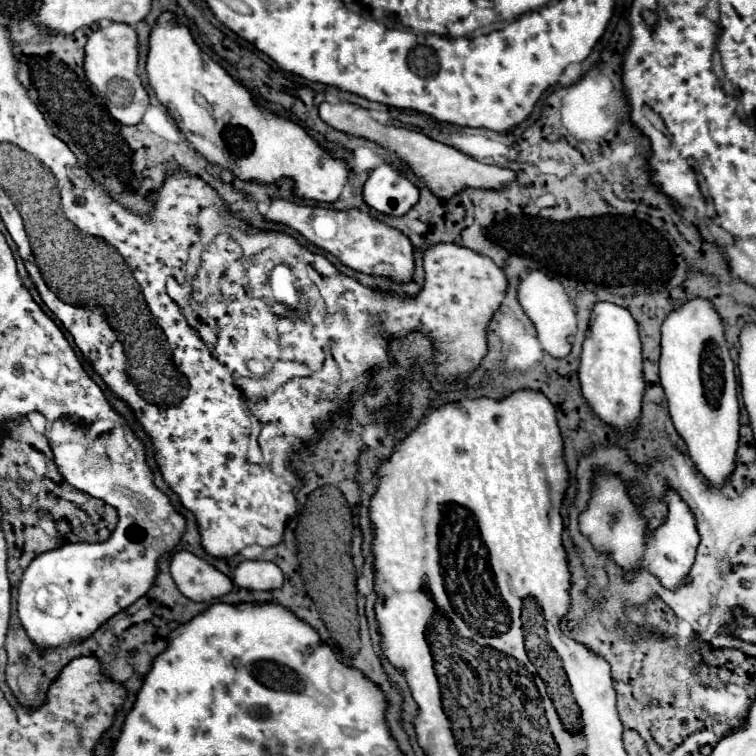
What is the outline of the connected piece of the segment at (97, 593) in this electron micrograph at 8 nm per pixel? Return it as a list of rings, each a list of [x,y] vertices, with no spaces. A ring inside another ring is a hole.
[[[125,436],[128,449],[122,463],[114,463],[104,445],[58,447],[56,465],[76,489],[98,497],[118,511],[114,533],[104,543],[66,543],[38,555],[24,571],[18,591],[18,617],[30,639],[42,647],[60,647],[72,639],[86,639],[104,621],[144,597],[156,581],[158,561],[168,557],[186,531],[186,519],[172,507],[166,493],[154,485],[142,442]]]

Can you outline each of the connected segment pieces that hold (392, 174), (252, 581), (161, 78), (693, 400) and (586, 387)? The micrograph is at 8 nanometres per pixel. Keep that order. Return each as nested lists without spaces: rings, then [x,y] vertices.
[[[392,163],[378,165],[366,185],[364,201],[386,215],[404,215],[420,199],[420,189]]]
[[[242,561],[238,571],[240,573],[234,573],[234,583],[244,589],[272,591],[284,583],[282,569],[272,561]]]
[[[164,11],[150,29],[146,71],[158,101],[208,163],[222,165],[246,181],[276,183],[280,177],[290,177],[296,185],[294,193],[302,199],[334,203],[340,197],[350,173],[346,163],[330,157],[298,123],[256,105],[252,93],[202,51],[190,29],[180,25],[172,11]]]
[[[686,299],[664,319],[660,381],[668,397],[670,417],[676,431],[686,441],[692,461],[710,485],[722,487],[734,471],[740,407],[730,345],[724,337],[724,323],[710,299]]]
[[[608,301],[594,303],[586,339],[582,343],[578,373],[582,395],[592,405],[594,413],[618,431],[634,431],[640,419],[644,395],[642,347],[638,339],[638,325],[626,307]]]

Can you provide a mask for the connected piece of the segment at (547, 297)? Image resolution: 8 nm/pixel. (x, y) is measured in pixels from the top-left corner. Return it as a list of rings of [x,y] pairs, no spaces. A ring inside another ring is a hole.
[[[528,271],[518,285],[518,301],[528,319],[534,323],[542,349],[552,357],[566,357],[572,349],[570,337],[576,333],[576,313],[562,283],[558,283],[550,275],[544,275],[544,271]]]

